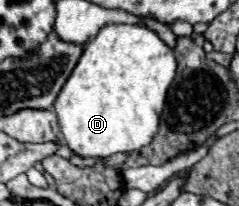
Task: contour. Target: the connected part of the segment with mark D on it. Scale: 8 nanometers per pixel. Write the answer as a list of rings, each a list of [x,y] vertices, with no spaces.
[[[104,25],[100,33],[86,43],[76,69],[68,77],[54,103],[64,145],[68,145],[72,153],[82,159],[106,159],[116,153],[134,153],[150,145],[160,129],[160,115],[164,111],[166,95],[174,75],[174,51],[168,49],[154,31],[138,25]]]

